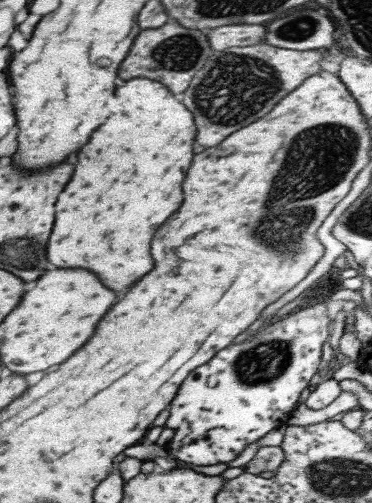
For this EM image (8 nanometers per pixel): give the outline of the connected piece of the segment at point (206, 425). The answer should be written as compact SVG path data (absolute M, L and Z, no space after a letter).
M326 301L306 307L305 310L284 316L253 333L240 344L230 344L212 356L204 366L194 368L188 380L178 386L172 402L168 404L168 418L164 428L173 430L171 440L166 444L167 452L181 465L210 466L234 460L244 446L262 438L272 428L286 424L291 412L299 404L304 388L312 385L310 378L320 364L322 344L329 337L330 318L326 314Z

